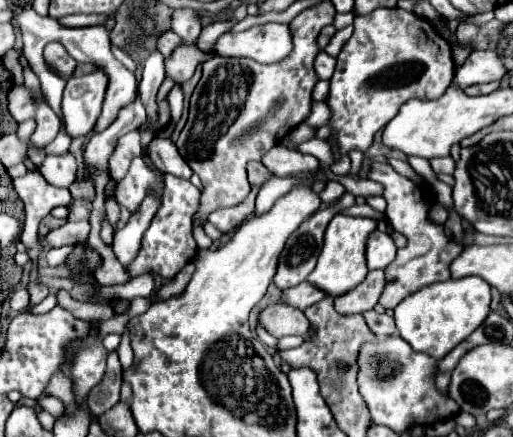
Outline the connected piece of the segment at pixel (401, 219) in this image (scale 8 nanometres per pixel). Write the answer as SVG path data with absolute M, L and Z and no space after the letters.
M385 162L373 163L368 172L368 178L384 185L384 199L388 203L384 215L388 223L394 227L394 231L400 231L408 237L408 245L404 249L398 249L396 259L384 269L386 287L380 295L380 305L384 309L394 309L404 297L412 295L420 287L450 279L448 263L462 251L462 245L446 239L442 225L434 225L432 221L428 221L428 209L432 205L432 195L428 195L426 189L404 179Z

